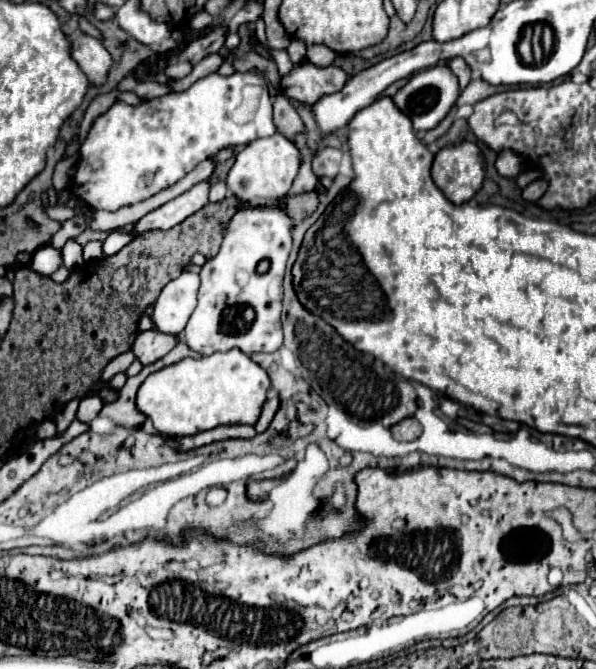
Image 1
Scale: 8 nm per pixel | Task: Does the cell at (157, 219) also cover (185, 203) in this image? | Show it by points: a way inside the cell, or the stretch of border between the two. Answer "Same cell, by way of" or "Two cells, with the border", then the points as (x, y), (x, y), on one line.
Same cell, by way of (173, 218)

